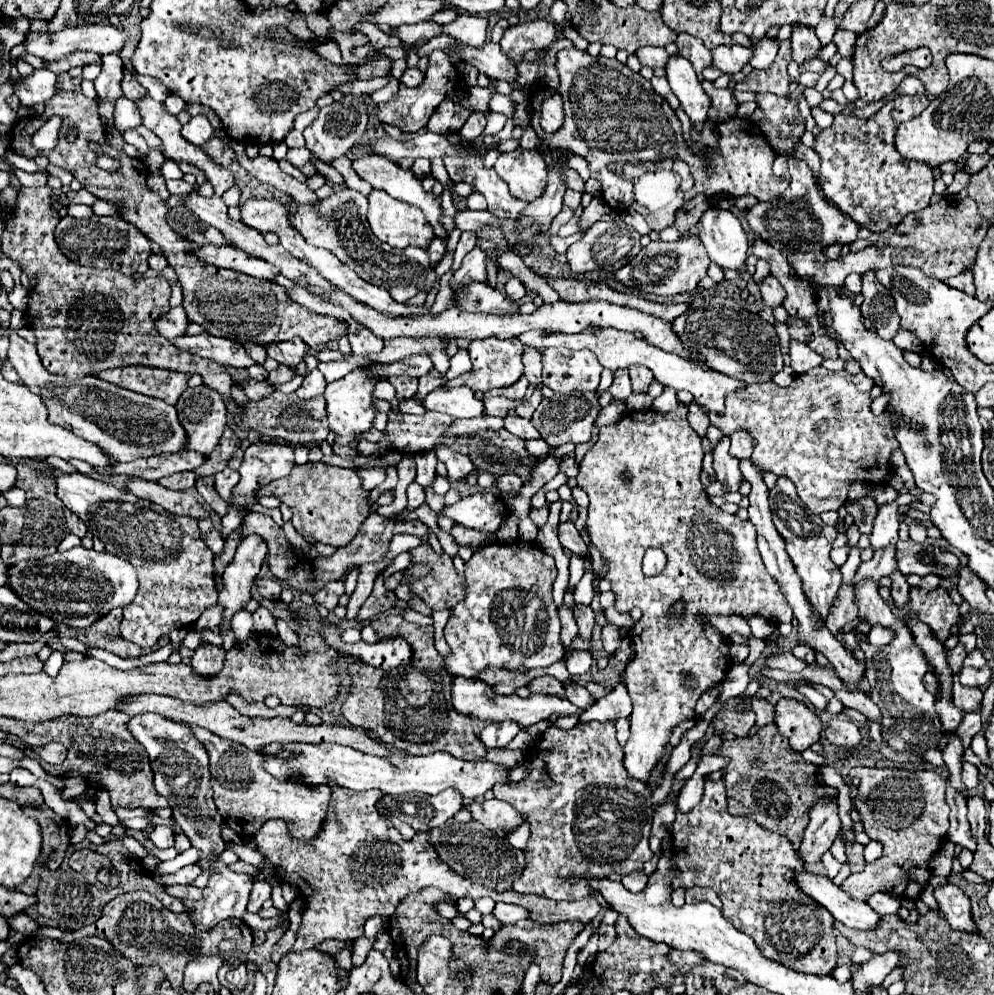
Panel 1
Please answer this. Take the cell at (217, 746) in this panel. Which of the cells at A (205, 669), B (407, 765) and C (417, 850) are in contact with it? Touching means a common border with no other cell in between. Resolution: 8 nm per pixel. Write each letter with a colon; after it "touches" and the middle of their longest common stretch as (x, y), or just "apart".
A: apart
B: touches (288, 778)
C: touches (288, 826)

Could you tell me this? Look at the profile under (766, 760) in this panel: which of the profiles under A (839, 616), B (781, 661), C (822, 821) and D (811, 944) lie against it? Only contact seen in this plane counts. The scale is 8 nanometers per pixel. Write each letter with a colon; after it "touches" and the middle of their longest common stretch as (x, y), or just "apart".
A: apart
B: apart
C: touches (809, 818)
D: touches (755, 821)

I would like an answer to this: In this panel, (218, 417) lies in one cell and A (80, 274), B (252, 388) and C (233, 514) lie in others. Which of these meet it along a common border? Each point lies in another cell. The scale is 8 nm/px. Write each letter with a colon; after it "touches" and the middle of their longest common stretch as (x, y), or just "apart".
A: touches (216, 391)
B: apart
C: apart

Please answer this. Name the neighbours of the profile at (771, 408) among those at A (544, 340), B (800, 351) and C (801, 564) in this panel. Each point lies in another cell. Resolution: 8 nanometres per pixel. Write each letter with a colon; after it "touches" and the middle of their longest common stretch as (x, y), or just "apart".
A: touches (725, 401)
B: touches (808, 370)
C: touches (798, 494)

